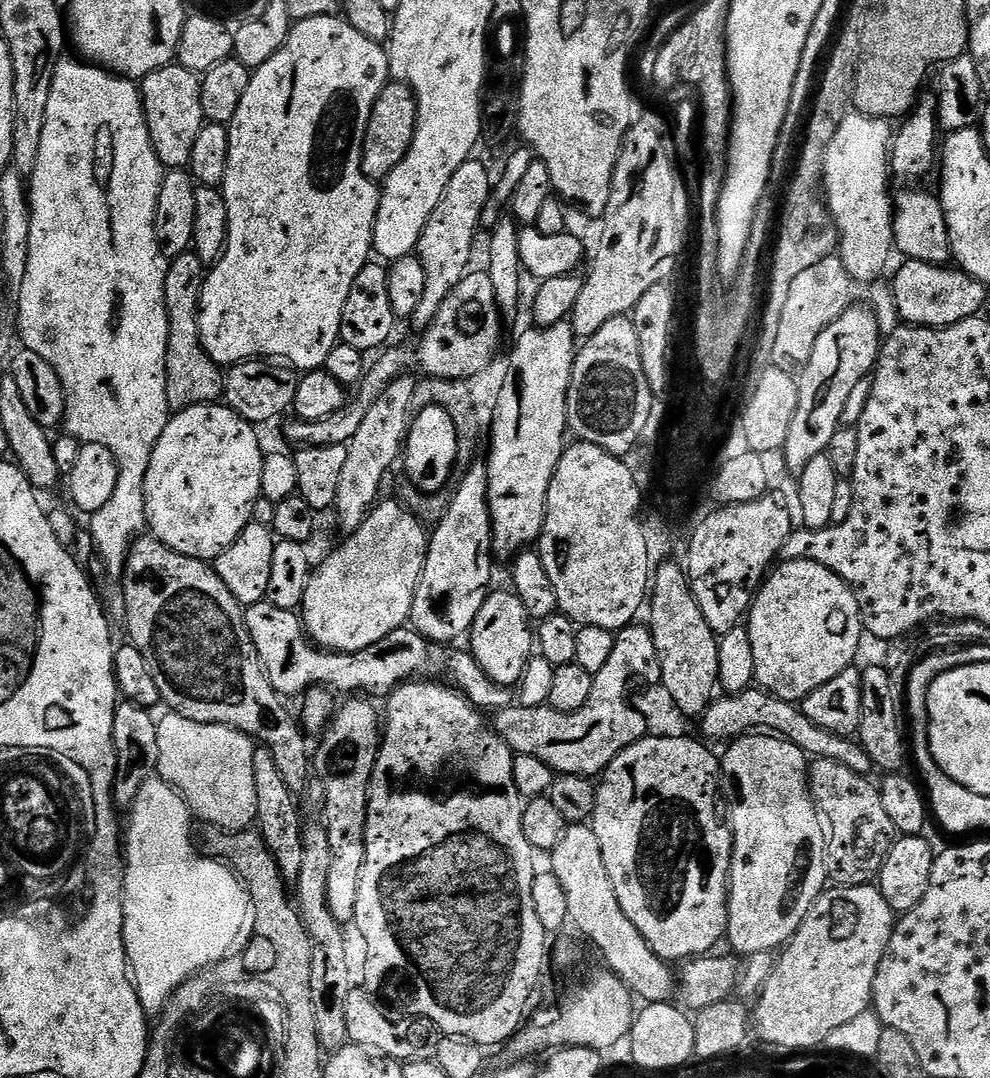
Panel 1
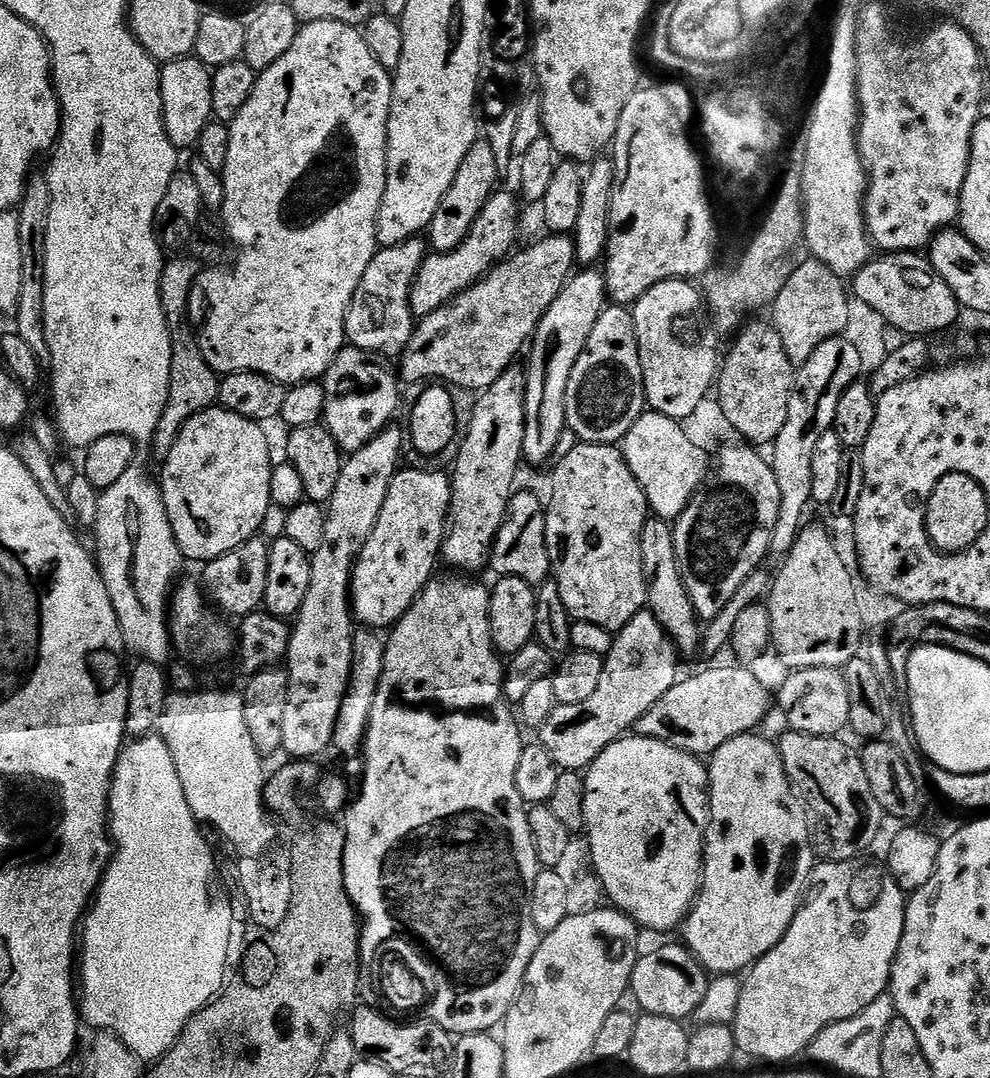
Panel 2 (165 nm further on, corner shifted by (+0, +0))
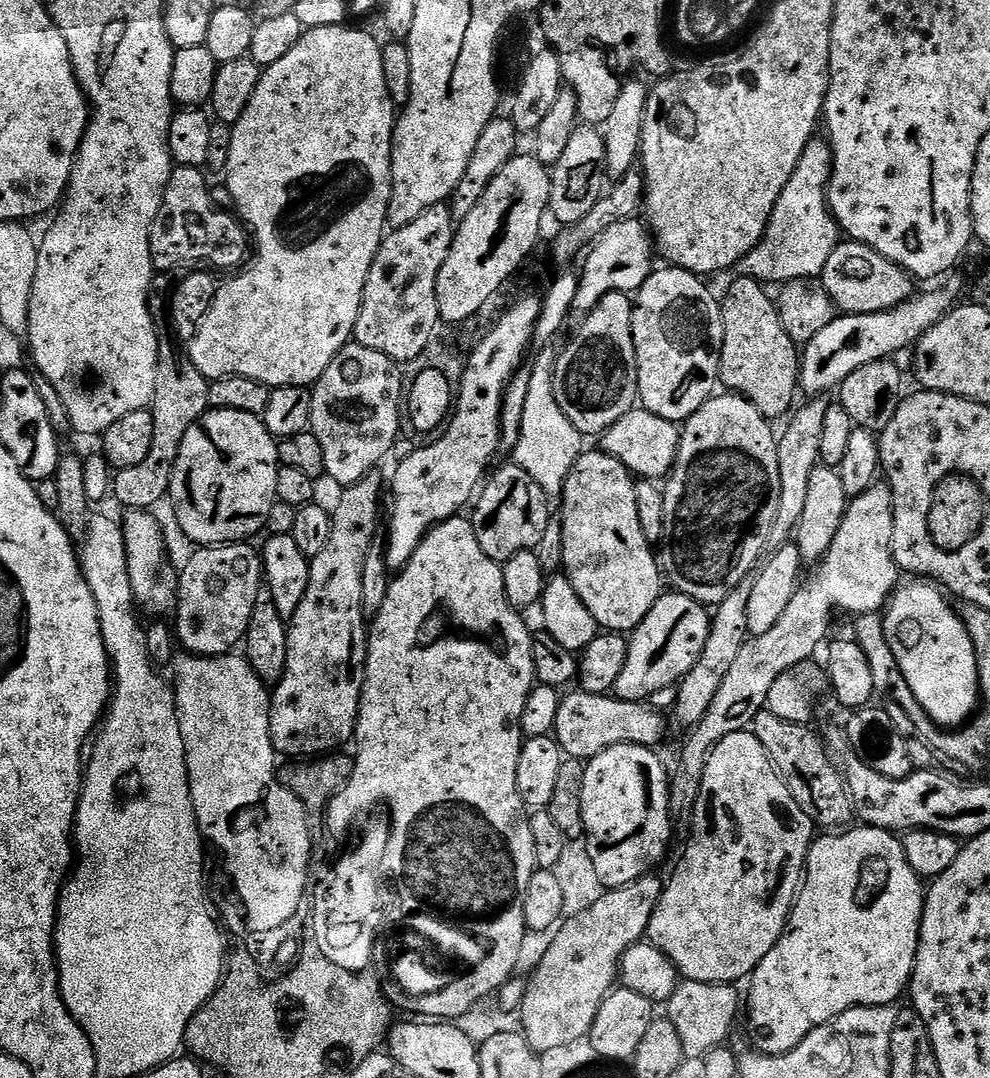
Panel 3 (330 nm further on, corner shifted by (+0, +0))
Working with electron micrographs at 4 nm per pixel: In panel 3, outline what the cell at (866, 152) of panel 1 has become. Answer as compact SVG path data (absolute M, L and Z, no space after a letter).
M814 138L802 150L786 190L778 198L764 236L754 250L740 261L738 268L745 276L765 285L783 286L792 280L823 277L826 261L841 243L842 233L828 209L828 182L832 176L832 146L827 139Z

